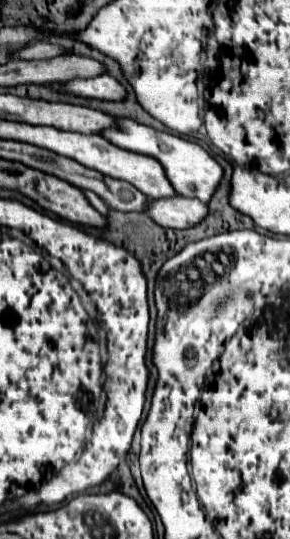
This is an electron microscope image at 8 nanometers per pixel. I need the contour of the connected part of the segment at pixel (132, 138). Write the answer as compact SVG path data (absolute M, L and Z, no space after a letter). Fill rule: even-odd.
M117 117L115 119L115 127L105 129L101 133L101 137L107 139L109 143L121 147L121 149L127 149L127 151L141 153L141 155L147 155L147 157L157 159L163 165L165 175L167 175L169 183L173 185L175 193L177 195L183 195L183 197L195 197L195 199L207 203L209 197L213 195L213 191L215 191L221 175L223 175L221 165L203 147L199 147L197 143L187 141L187 139L181 139L181 137L171 135L171 133L155 131L153 127L141 125L141 123L133 121L133 119Z

